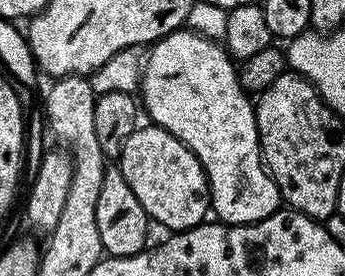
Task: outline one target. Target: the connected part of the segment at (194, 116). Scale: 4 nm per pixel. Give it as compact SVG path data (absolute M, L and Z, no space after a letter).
M180 30L170 32L169 35L155 41L154 44L146 49L146 52L145 59L141 64L141 79L138 86L138 91L140 93L143 92L143 98L141 96L142 111L144 113L147 111L151 115L150 123L154 127L169 130L169 134L173 134L181 142L185 142L185 146L189 146L189 150L193 150L193 154L197 154L197 158L207 175L207 185L211 191L211 212L214 215L219 215L216 217L224 224L252 224L253 222L261 222L265 218L272 216L274 212L280 211L281 197L279 187L276 186L275 180L271 177L270 172L267 171L267 165L263 163L263 151L259 148L259 131L255 121L255 105L252 97L243 89L243 83L239 81L236 61L231 59L231 55L229 55L222 43L217 40L211 40L199 32Z

